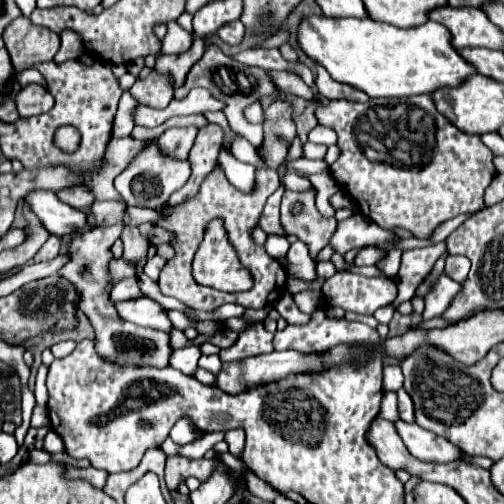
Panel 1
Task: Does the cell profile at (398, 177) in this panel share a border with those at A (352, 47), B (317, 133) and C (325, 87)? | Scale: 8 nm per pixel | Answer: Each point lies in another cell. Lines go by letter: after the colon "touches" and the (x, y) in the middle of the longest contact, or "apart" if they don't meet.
A: touches (400, 98)
B: touches (332, 128)
C: touches (350, 100)

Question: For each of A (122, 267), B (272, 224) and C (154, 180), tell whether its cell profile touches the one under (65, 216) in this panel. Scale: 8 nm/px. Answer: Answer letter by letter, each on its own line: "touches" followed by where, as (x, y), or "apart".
A: apart
B: apart
C: apart

